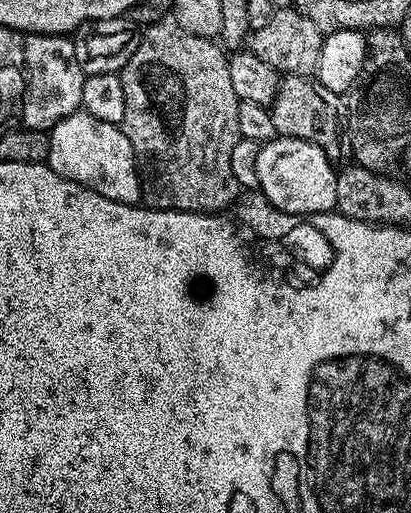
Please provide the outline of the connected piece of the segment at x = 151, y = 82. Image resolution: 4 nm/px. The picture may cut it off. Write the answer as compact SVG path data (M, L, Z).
M165 18L143 29L138 50L120 71L122 94L126 94L123 130L134 146L136 167L140 169L142 200L162 212L207 212L220 214L237 200L242 189L230 170L230 154L240 138L240 99L230 82L230 56L215 39L182 30L175 18Z

